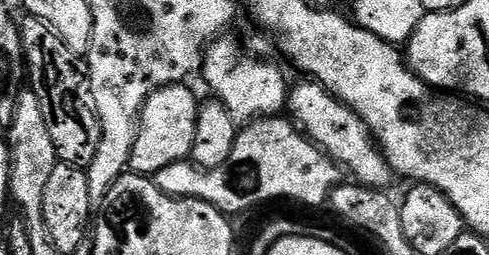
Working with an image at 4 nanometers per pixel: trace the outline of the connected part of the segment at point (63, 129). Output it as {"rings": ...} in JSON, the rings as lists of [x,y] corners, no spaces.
{"rings":[[[23,16],[18,34],[22,40],[24,65],[28,70],[28,85],[34,90],[36,99],[40,99],[40,111],[44,111],[44,123],[48,127],[48,135],[52,135],[52,143],[56,147],[56,155],[63,165],[71,165],[77,169],[89,169],[96,155],[96,147],[100,147],[100,123],[94,114],[94,104],[90,94],[90,82],[86,72],[86,62],[77,57],[58,38],[58,34],[38,17]]]}

